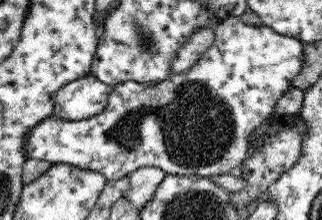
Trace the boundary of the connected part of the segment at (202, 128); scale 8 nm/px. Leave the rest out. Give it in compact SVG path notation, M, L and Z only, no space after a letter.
M240 17L223 18L214 30L215 40L212 45L200 54L195 61L195 66L191 66L191 70L183 72L183 74L171 75L171 78L159 82L157 86L146 86L141 82L121 82L113 87L109 96L108 106L99 114L83 120L63 120L54 116L47 116L43 122L39 122L35 129L30 131L28 140L25 145L25 155L27 158L35 158L37 160L47 161L52 164L71 164L83 170L93 170L104 174L107 182L114 182L131 174L134 170L143 168L143 166L155 166L165 172L165 174L179 174L181 176L215 176L217 174L227 174L231 168L241 166L248 156L247 150L250 148L250 141L260 128L261 124L275 115L275 106L277 102L285 95L287 89L292 87L292 81L297 74L300 74L305 65L305 53L303 53L303 44L299 39L286 37L268 26L249 26L244 23Z

